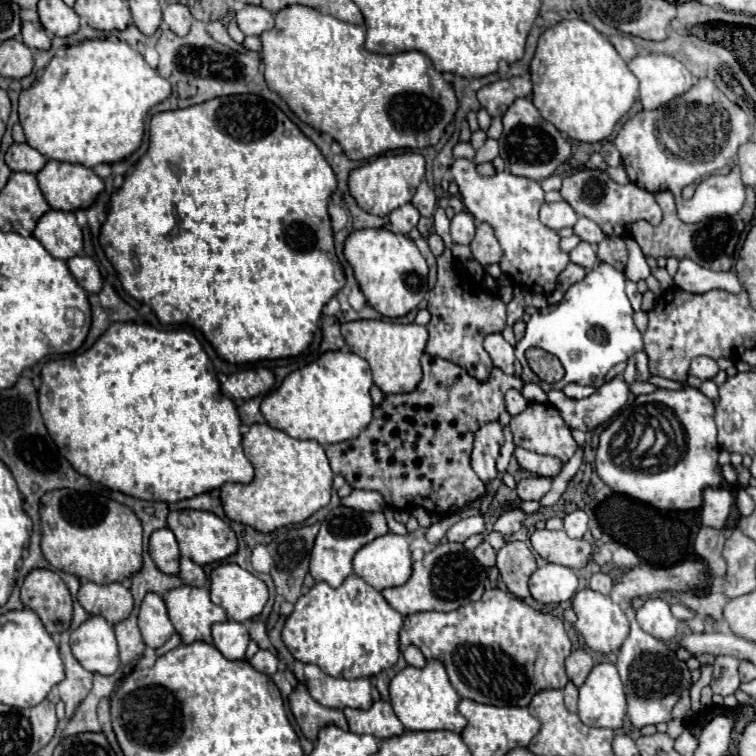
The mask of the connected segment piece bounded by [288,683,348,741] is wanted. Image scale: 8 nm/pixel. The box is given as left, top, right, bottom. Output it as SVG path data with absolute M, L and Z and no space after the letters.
M304 683L296 685L296 689L288 697L288 703L290 703L290 711L296 723L300 725L304 737L310 741L314 741L320 727L326 727L326 725L338 725L340 729L348 729L344 713L340 709L330 709L330 707L316 703L308 695Z

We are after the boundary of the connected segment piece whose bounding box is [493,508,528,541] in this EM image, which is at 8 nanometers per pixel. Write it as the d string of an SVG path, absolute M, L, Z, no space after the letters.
M520 508L505 511L495 522L493 530L499 532L508 541L521 528L527 516Z

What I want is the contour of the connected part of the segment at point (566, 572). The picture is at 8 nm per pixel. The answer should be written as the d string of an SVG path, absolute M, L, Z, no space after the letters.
M546 563L530 575L528 589L538 603L554 605L572 599L572 595L578 591L578 579L572 569L556 563Z

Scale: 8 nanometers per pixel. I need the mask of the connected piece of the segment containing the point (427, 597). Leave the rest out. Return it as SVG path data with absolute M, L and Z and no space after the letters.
M444 541L434 551L426 553L422 561L412 565L412 575L402 587L388 587L382 591L384 599L402 615L420 611L454 611L470 601L478 601L484 593L486 573L478 559L464 549L462 543Z

